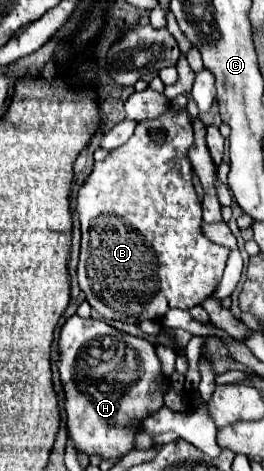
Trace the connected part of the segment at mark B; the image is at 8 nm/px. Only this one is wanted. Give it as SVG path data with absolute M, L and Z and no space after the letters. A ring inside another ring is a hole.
M172 105L168 107L166 113L162 113L160 117L152 119L152 121L142 121L136 125L134 135L128 139L128 143L124 143L122 147L114 149L108 153L108 157L102 163L96 163L92 169L92 175L88 177L88 181L80 187L78 191L78 199L76 199L76 211L78 211L78 219L80 219L80 231L82 231L82 245L80 245L80 261L78 261L78 283L80 289L86 293L86 301L106 319L106 321L122 321L122 323L140 323L144 319L154 319L160 321L170 309L178 307L178 309L192 309L196 305L200 305L206 297L210 297L216 289L216 285L222 279L222 271L226 267L230 249L218 243L212 243L204 231L202 231L202 205L196 197L194 185L192 185L192 165L186 157L186 149L194 143L194 133L192 133L192 121L186 113L186 109L174 109Z

